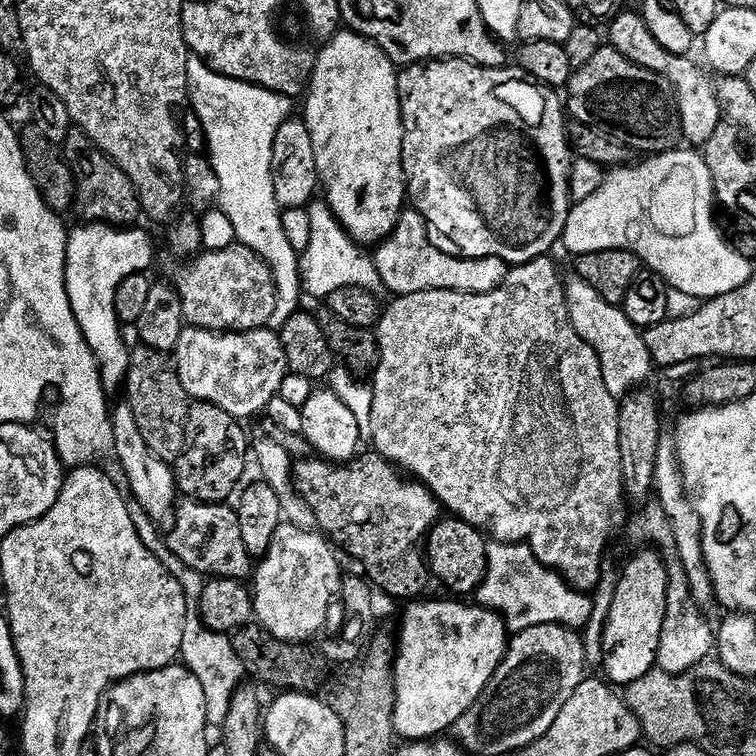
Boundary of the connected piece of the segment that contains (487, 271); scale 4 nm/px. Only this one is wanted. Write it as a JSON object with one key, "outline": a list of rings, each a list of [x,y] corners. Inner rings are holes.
{"outline":[[[401,212],[396,229],[375,249],[374,272],[392,291],[393,297],[409,296],[426,290],[448,290],[450,292],[473,292],[486,294],[500,288],[507,278],[509,265],[498,257],[486,257],[485,260],[463,260],[436,249],[429,235],[429,225],[422,214]]]}

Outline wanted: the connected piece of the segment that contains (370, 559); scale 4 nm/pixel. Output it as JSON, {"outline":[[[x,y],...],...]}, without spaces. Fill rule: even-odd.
{"outline":[[[369,450],[366,454],[364,452],[349,463],[333,463],[323,458],[314,459],[316,460],[297,459],[294,471],[296,491],[314,512],[319,529],[331,537],[337,545],[340,543],[368,571],[364,571],[367,579],[380,592],[382,590],[386,595],[393,596],[396,600],[404,600],[403,602],[412,602],[423,597],[420,595],[423,594],[428,580],[430,581],[426,541],[434,525],[442,519],[442,505],[434,493],[419,480],[409,478],[375,450]]]}

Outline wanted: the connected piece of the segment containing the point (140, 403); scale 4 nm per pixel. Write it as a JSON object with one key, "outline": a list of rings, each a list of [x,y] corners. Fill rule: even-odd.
{"outline":[[[137,345],[130,355],[130,369],[125,381],[126,402],[134,412],[135,421],[142,438],[150,446],[156,457],[174,464],[185,450],[186,426],[192,399],[187,394],[173,359],[146,345]]]}

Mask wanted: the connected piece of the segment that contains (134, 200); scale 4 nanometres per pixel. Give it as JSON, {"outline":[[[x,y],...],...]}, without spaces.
{"outline":[[[74,128],[62,144],[76,184],[75,209],[87,223],[105,222],[117,228],[130,228],[141,219],[143,208],[137,189],[130,178],[83,131]]]}

